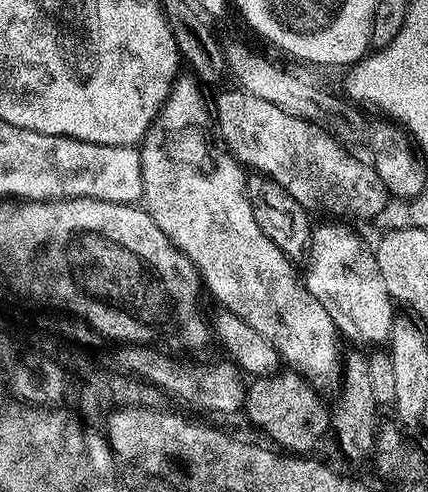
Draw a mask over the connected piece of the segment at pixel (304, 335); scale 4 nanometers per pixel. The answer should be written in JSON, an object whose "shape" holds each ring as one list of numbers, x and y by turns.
{"shape":[[185,75,180,76,173,84,173,89,169,94,169,98,165,100,165,106,157,113,156,119,153,121,152,127,145,133,144,141,140,142,141,150,141,166,143,167,143,183,145,195,143,198,143,207,151,215,151,219,155,219,157,226,170,237,180,249,185,252,193,264,196,265,200,273,204,286,214,293,223,304,229,308,228,312,232,316,240,317,247,322,255,331,259,331,275,351,278,352,280,360,298,377,304,377,305,382,322,395,328,393,335,394,342,388,343,376,341,377,341,345,342,338,337,332,335,323,331,319,331,315,327,315,327,307,323,307,323,303,319,303,319,299,315,299,315,295,311,295,311,291,305,286,302,274,299,272,298,266,287,259,287,255,283,255,283,251,279,251,279,247,275,247,275,243,271,243,271,239,267,239,267,235,263,235,263,227,259,227,259,223,255,223,255,211,251,211,251,199,249,198,249,186,247,184,247,173,240,161,233,158,232,153,228,149,222,147,216,140,205,134,205,124,210,124,211,113,205,110,205,97,201,93,202,88,198,82]]}

